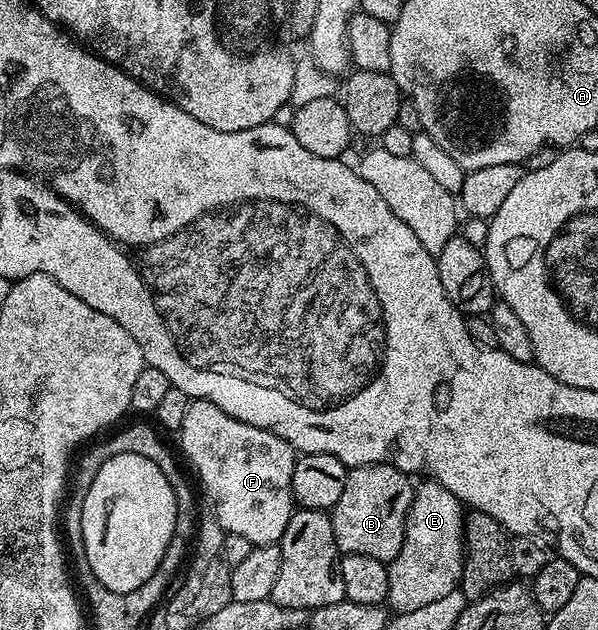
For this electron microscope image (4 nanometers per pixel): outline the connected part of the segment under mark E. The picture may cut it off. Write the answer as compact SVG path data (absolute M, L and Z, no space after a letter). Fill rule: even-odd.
M424 479L413 488L410 511L406 515L406 527L402 539L402 551L388 567L389 606L396 608L397 614L418 611L430 603L450 595L458 587L464 566L464 518L465 506L431 479Z

